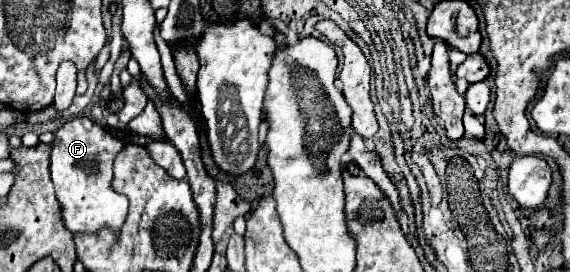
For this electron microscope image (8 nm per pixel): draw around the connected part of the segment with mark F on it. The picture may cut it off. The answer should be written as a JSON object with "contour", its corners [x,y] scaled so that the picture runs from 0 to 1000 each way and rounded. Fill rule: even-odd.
{"contour":[[[128,434],[96,485],[96,522],[89,551],[89,662],[96,676],[100,735],[111,772],[111,824],[125,853],[170,860],[181,838],[191,838],[198,860],[209,860],[226,735],[216,713],[205,713],[195,684],[198,669],[198,588],[216,544],[216,522],[181,478],[156,434]]]}

